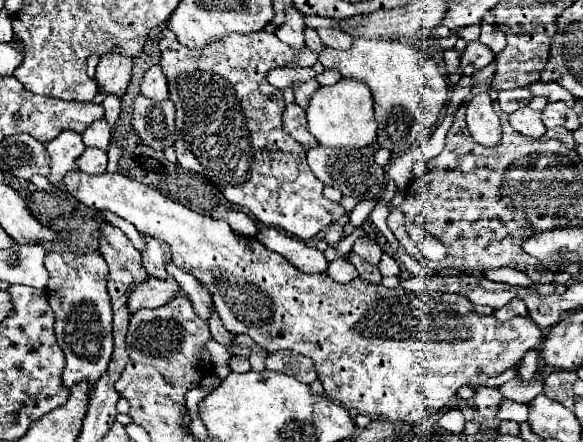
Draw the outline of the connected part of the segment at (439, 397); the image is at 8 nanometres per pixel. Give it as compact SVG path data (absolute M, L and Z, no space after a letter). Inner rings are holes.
M76 171L64 177L64 191L90 209L110 209L118 217L130 221L140 233L166 241L172 249L174 263L198 277L198 281L210 291L214 307L230 333L244 333L252 337L254 343L264 347L268 353L292 349L310 357L316 365L326 397L368 417L376 415L376 419L392 423L404 421L422 425L432 415L438 415L462 385L478 387L482 385L482 379L496 377L502 371L512 369L528 349L542 347L544 331L530 317L516 315L502 323L494 315L474 315L470 301L458 293L386 289L380 283L366 283L360 277L342 285L326 273L302 273L280 253L266 249L254 237L238 235L228 227L228 223L198 215L182 203L164 197L160 191L120 173L86 175Z

